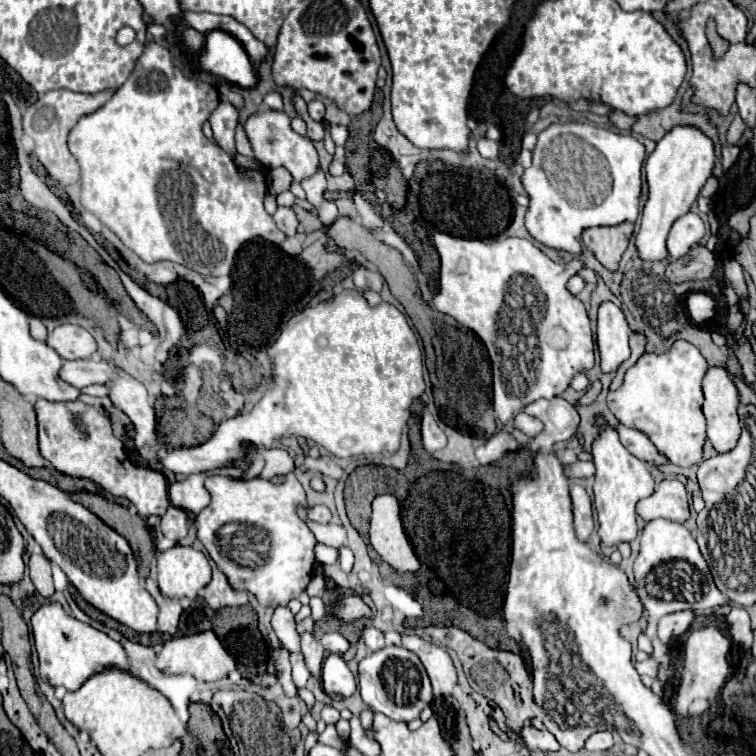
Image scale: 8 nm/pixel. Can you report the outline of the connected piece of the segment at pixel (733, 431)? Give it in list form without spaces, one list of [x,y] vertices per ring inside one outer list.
[[[708,368],[708,374],[704,376],[704,398],[708,440],[718,454],[730,452],[740,438],[740,422],[736,414],[740,400],[726,368]]]

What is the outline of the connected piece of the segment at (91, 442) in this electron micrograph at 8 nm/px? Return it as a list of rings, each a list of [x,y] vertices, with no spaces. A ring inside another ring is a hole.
[[[40,398],[34,404],[38,416],[38,440],[42,456],[62,474],[72,478],[86,478],[102,486],[112,496],[128,498],[142,518],[164,516],[168,500],[168,480],[164,474],[134,466],[128,460],[124,444],[114,436],[110,418],[106,418],[98,408],[84,404],[82,400],[74,402],[48,402]]]

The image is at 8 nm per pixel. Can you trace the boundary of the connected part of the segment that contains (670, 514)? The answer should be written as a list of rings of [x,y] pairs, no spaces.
[[[666,478],[656,486],[656,492],[652,496],[638,502],[636,510],[644,522],[666,518],[666,520],[682,524],[690,518],[690,504],[688,504],[686,488],[680,480]]]

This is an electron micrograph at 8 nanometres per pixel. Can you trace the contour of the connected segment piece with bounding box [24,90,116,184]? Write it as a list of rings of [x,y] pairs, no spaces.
[[[50,90],[38,98],[36,104],[28,108],[24,114],[24,132],[36,142],[36,156],[48,170],[48,174],[60,182],[60,184],[76,184],[80,180],[80,168],[76,158],[70,154],[66,146],[68,132],[76,126],[76,122],[82,116],[88,116],[96,112],[100,106],[104,106],[116,90],[104,90],[98,94],[78,94],[70,90]]]

